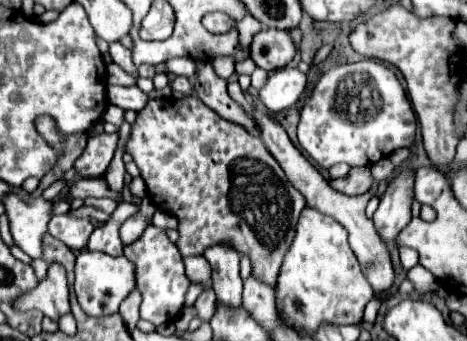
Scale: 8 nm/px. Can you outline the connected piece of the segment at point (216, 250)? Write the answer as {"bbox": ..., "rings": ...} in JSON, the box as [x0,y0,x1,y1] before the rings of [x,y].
{"bbox":[204,243,242,305],"rings":[[[228,243],[212,245],[204,251],[206,261],[212,265],[212,289],[216,291],[216,299],[230,305],[242,305],[242,279],[238,273],[240,253],[232,251]]]}

